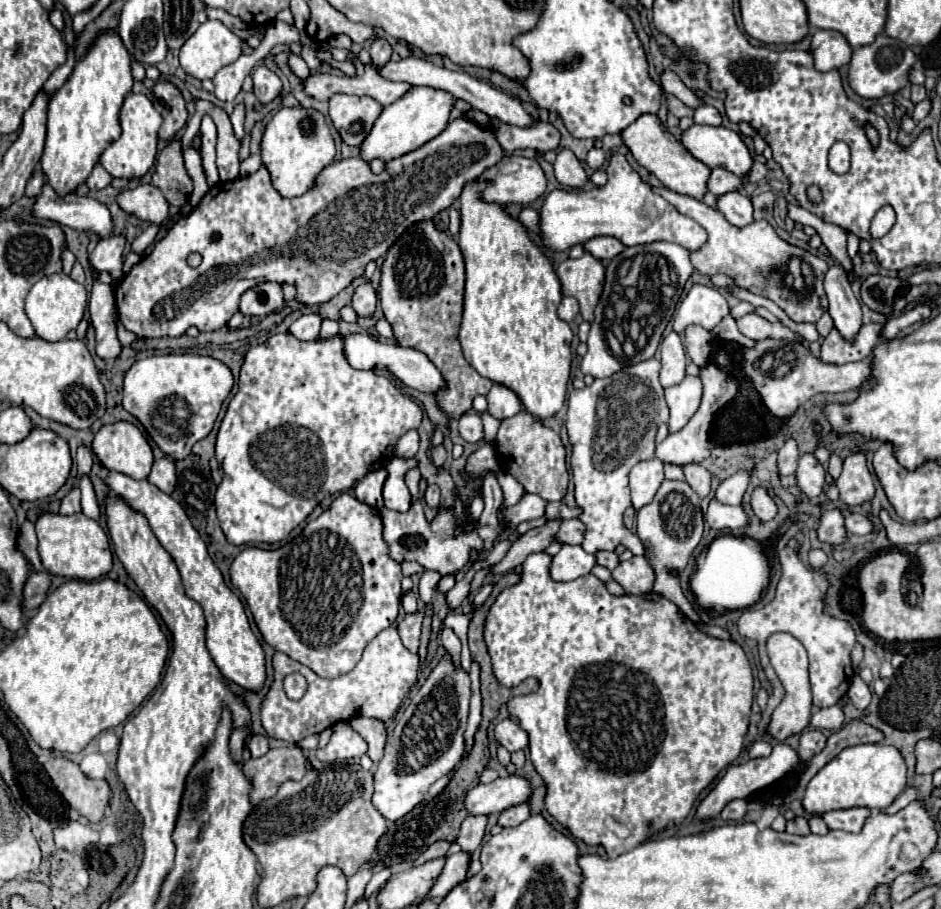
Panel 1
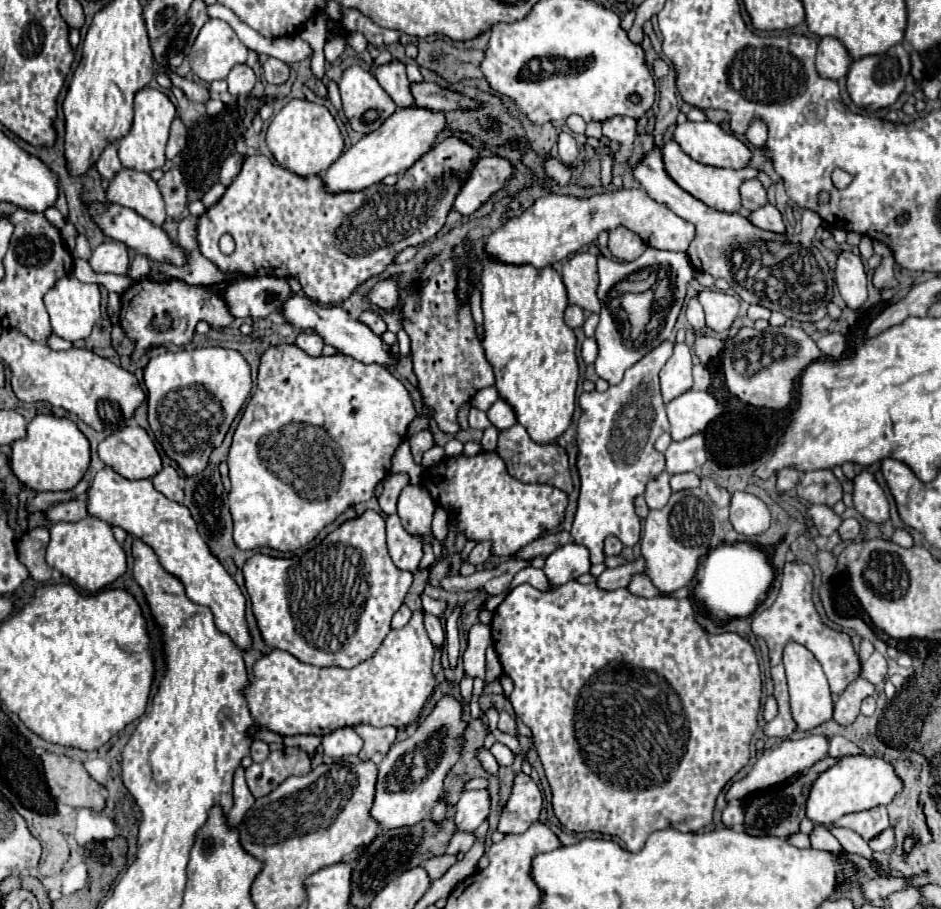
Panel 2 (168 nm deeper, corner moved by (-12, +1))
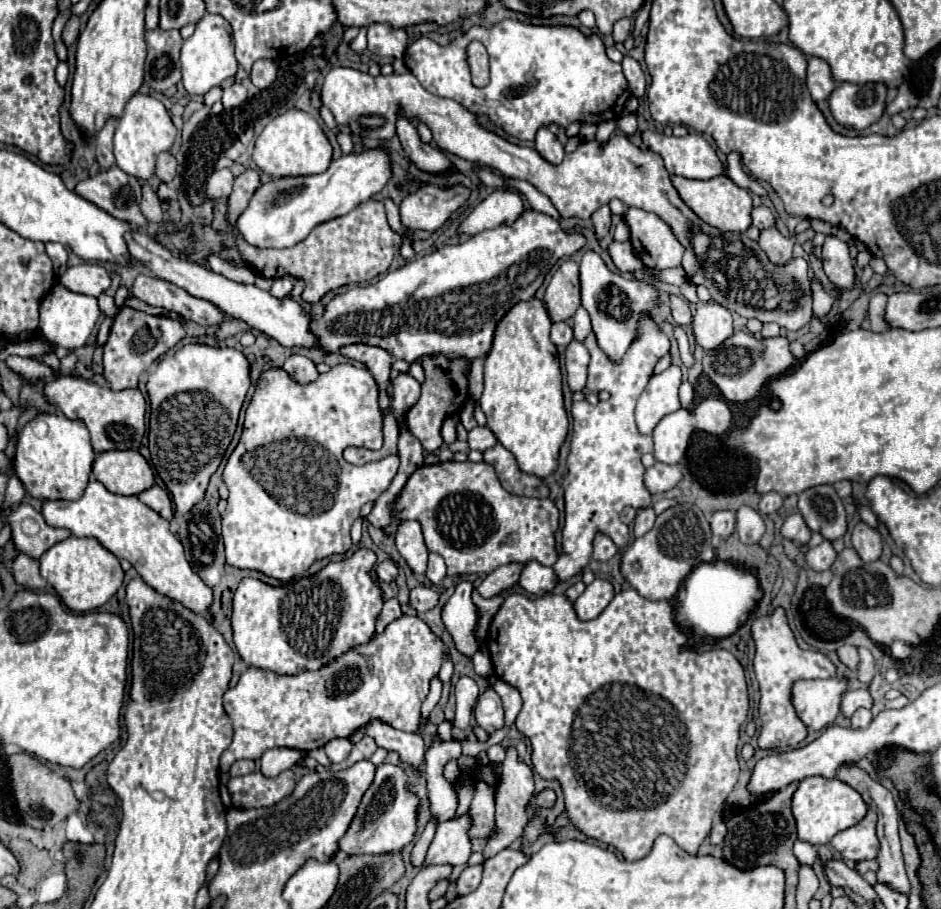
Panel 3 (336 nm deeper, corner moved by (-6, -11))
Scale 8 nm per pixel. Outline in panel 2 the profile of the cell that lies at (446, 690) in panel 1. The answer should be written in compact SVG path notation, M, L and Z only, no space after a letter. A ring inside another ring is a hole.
M451 695L443 697L433 713L419 725L415 735L405 741L393 743L389 753L379 765L379 777L375 785L375 801L369 815L379 823L381 829L411 827L423 821L443 791L443 779L447 771L459 759L459 745L465 731L463 703Z

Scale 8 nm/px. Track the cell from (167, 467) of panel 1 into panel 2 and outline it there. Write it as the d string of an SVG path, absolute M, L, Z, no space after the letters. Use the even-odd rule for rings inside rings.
M163 467L161 473L157 473L151 481L153 481L155 489L157 489L159 493L163 493L167 499L171 499L171 501L175 501L175 503L183 503L183 489L179 487L181 477L179 477L177 469L173 469L173 467Z

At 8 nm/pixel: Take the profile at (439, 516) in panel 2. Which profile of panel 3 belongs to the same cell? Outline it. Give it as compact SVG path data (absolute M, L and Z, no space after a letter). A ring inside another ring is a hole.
M429 553L429 567L427 567L427 579L431 581L431 583L441 583L443 581L443 577L447 575L447 569L445 569L445 561L443 561L443 557L439 555L439 553Z

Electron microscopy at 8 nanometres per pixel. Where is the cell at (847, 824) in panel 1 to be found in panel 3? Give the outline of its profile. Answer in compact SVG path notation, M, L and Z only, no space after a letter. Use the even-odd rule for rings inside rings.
M869 811L865 819L861 819L857 825L837 833L831 839L831 845L849 861L863 861L873 859L879 853L879 839L875 835L877 815L875 811Z

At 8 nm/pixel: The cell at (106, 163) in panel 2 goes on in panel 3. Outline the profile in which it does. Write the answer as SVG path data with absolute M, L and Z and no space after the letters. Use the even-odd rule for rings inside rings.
M109 119L105 123L105 127L99 131L97 139L95 139L97 163L99 163L101 171L107 171L115 163L115 157L113 157L113 133L115 133L115 127L117 127L117 119Z

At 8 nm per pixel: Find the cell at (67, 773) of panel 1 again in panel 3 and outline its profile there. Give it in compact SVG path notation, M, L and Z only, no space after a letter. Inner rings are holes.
M17 753L9 757L9 765L11 765L11 789L17 799L19 817L23 819L25 825L31 825L37 829L45 829L47 825L53 827L55 823L67 819L71 813L79 809L79 799L75 797L69 779L57 775L39 759L27 753Z

